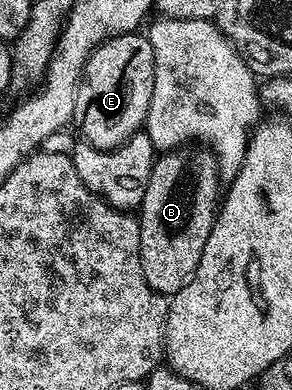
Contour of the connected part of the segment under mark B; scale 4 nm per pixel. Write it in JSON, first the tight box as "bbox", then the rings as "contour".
{"bbox":[139,145,219,297],"contour":[[[186,145],[164,152],[154,162],[147,193],[139,208],[141,220],[141,264],[147,285],[171,297],[195,273],[203,245],[219,210],[217,159],[204,145]]]}

